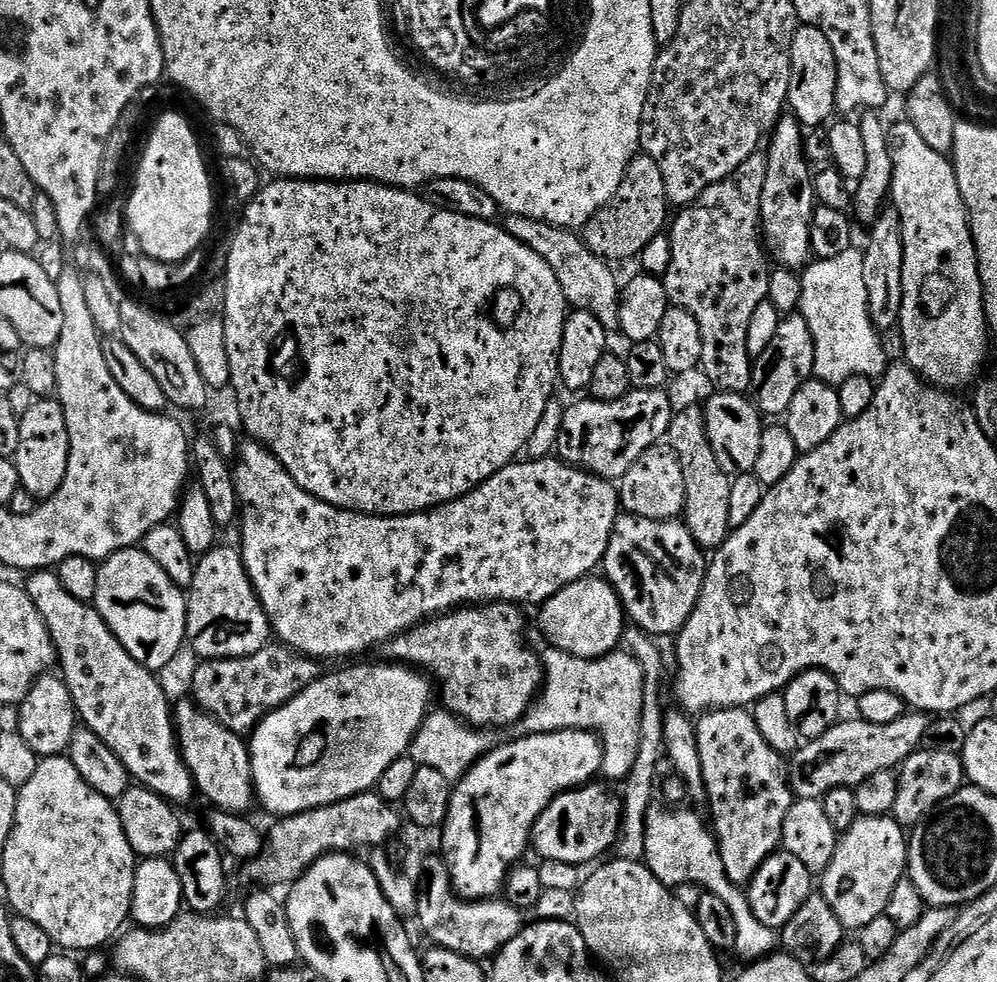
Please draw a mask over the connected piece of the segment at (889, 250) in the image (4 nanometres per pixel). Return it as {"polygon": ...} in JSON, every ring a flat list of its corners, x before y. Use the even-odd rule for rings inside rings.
{"polygon":[[894,206,885,207,869,225,866,244,862,246,862,279,867,290,867,312,871,324,879,332,895,329,901,308,901,268,904,247,901,242,900,212]]}

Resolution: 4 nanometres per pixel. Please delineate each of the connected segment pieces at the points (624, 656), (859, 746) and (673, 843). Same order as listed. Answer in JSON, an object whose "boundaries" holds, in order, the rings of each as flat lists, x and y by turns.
{"boundaries":[[[549,647,548,653,543,653,542,667,544,679,538,693,539,706,528,709,522,721,525,733,534,732,564,732,567,728,575,728,577,732,595,732,602,745,602,772,612,780,624,782,638,757,640,740,640,723,643,718,644,678,642,666,627,651,617,650,607,656,599,656,597,660,587,660,563,652,560,648]],[[905,714,898,718,898,722,886,722,886,726,871,724,859,718,848,720,845,724,833,724,819,738,807,741,791,754,786,771,793,797,820,800,829,792,855,789,864,779,880,771,895,769,921,747,929,721,924,714]],[[660,806,660,809,648,812,645,822,643,863,663,884,669,886,697,884,705,893,716,888,716,893,720,892,720,896,728,900,726,910,732,908,730,912,736,912,734,924,740,924,740,932,748,932,748,936,756,932,756,940,764,940,764,936,769,936,773,929,762,926,762,922,754,918,754,910,750,910,747,895,737,885,728,881,720,861,720,853,716,850,715,837,706,827,705,821,703,824,694,813,680,811,684,810,669,810]]]}

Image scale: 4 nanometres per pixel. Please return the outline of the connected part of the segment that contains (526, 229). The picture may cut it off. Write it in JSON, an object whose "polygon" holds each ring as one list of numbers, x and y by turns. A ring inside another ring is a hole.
{"polygon":[[509,215,507,219,502,224,504,231,509,232,515,240,522,242,530,250,534,250,534,254,538,254,538,258,542,258,546,266,554,270,554,278,558,278,558,286,562,286,565,301,573,309,594,314,594,318,598,318,605,329,615,329,616,307,621,289,618,284,616,288,616,276,608,269,611,267,594,255,575,231,555,228,553,224,525,216]]}

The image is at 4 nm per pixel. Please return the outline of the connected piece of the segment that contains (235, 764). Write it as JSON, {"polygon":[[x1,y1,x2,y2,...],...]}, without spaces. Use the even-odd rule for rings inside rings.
{"polygon":[[195,703,175,705,174,708,174,733,178,741,178,749,183,757,184,765,192,775,192,783,209,800,216,804,217,809,237,814,247,813,247,808,254,804,254,789,252,787,252,764,248,758,248,744,237,733,226,726,222,726,213,716,209,716,203,708]]}

